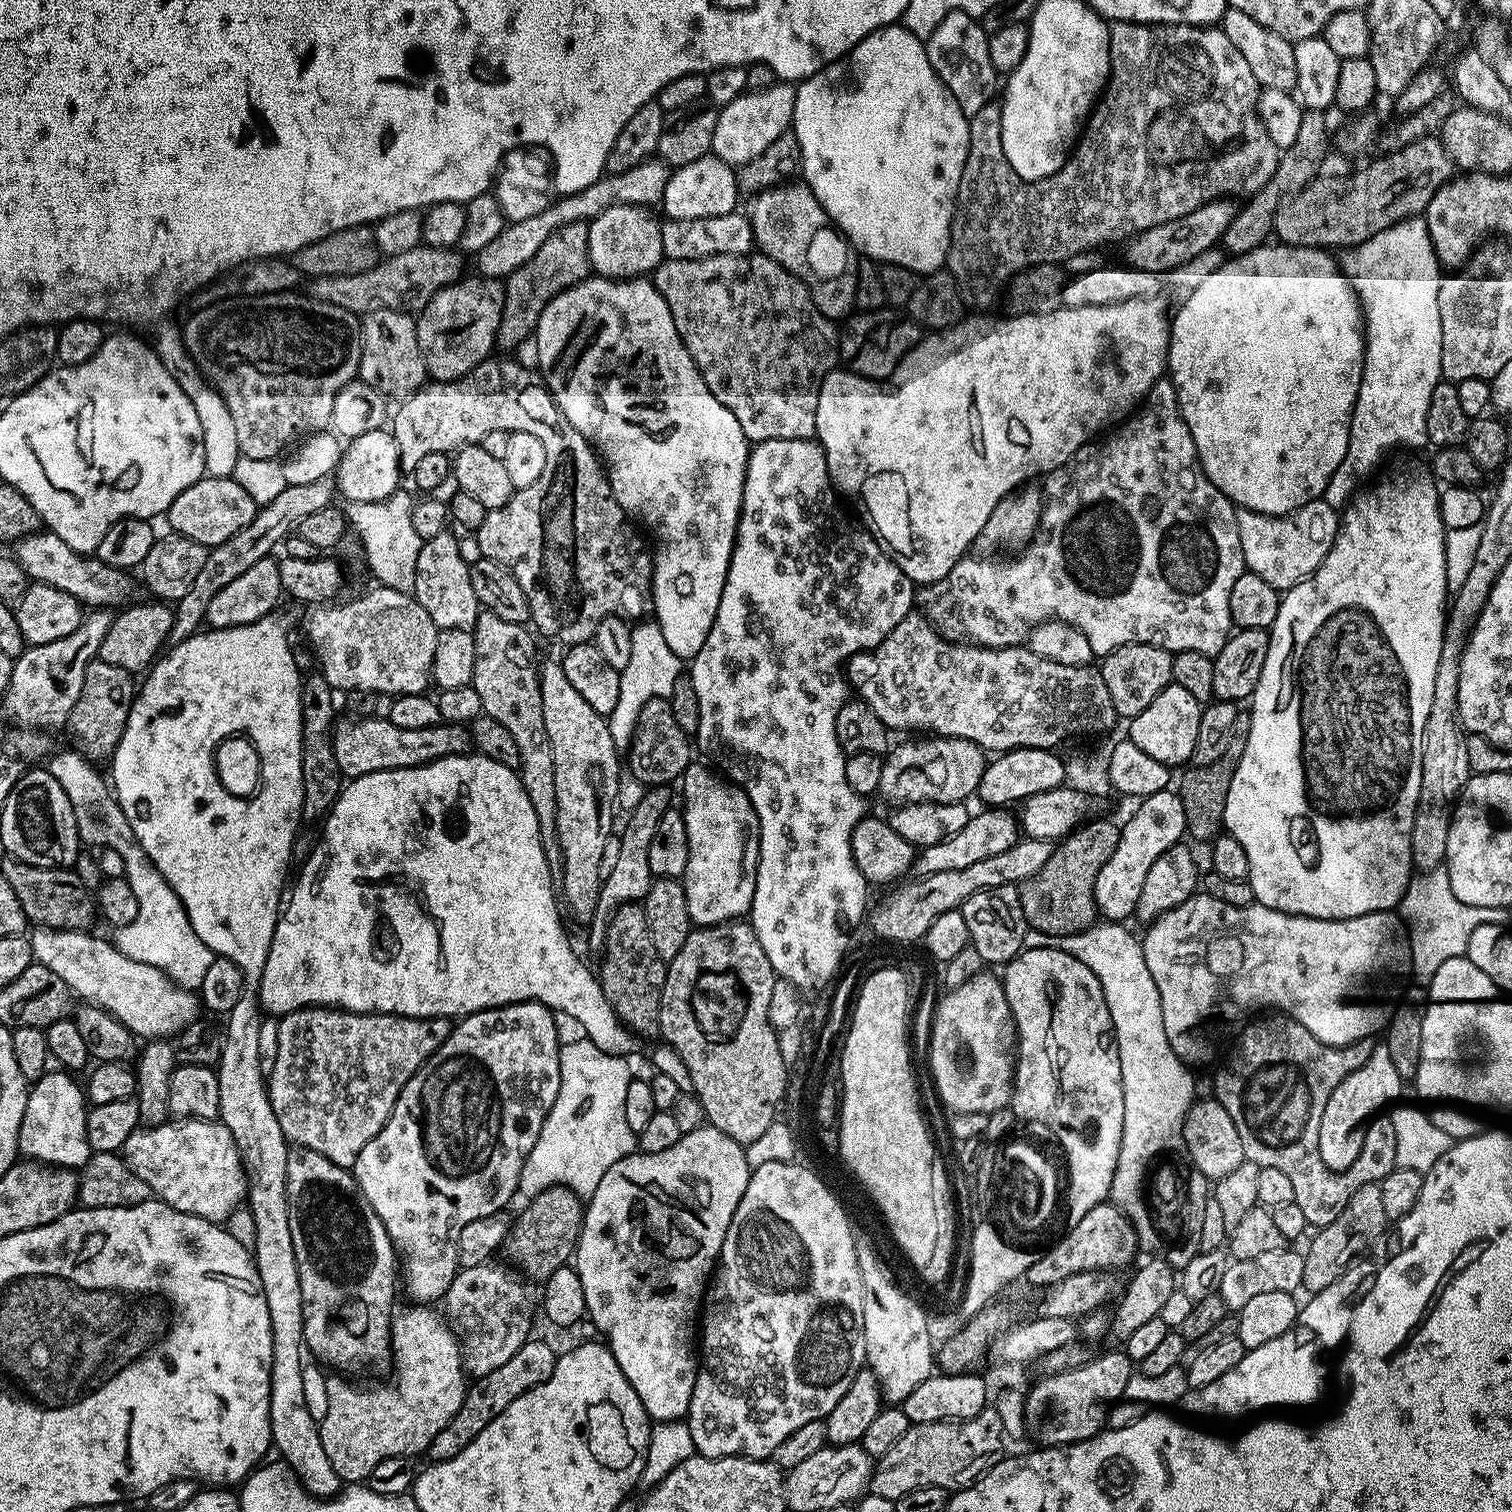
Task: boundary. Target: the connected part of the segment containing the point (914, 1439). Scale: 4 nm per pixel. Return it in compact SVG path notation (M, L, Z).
M986 1406L973 1420L939 1420L913 1424L884 1456L875 1461L868 1480L868 1492L878 1498L897 1500L922 1486L942 1486L949 1490L967 1488L993 1468L1005 1455L1006 1435L995 1407Z

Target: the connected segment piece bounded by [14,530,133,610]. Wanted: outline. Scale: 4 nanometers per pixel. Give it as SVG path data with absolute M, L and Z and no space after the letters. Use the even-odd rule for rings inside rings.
M41 530L22 537L14 545L14 555L22 570L26 570L29 581L66 590L66 594L89 609L112 610L127 605L133 599L132 580L128 577L131 575L125 569L111 568L91 555L70 550L70 546L66 546L66 542L62 542L62 538L53 532Z

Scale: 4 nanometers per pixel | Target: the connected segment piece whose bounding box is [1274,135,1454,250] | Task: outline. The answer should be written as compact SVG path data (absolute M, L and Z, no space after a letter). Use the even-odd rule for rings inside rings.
M1435 135L1422 137L1420 141L1402 146L1396 152L1381 155L1373 159L1365 168L1357 170L1353 176L1321 175L1308 183L1290 202L1286 202L1278 210L1274 225L1274 236L1281 244L1289 244L1295 248L1323 248L1325 250L1347 250L1355 244L1374 238L1382 230L1394 226L1412 216L1419 216L1427 208L1430 198L1434 198L1440 189L1454 176L1454 165L1446 154L1446 150Z

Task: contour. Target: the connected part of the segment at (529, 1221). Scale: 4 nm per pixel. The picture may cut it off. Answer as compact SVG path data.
M562 1184L535 1193L531 1200L532 1205L520 1217L515 1217L512 1230L503 1242L502 1253L503 1259L519 1269L529 1281L543 1282L554 1274L554 1270L565 1267L575 1257L586 1204L577 1193Z

